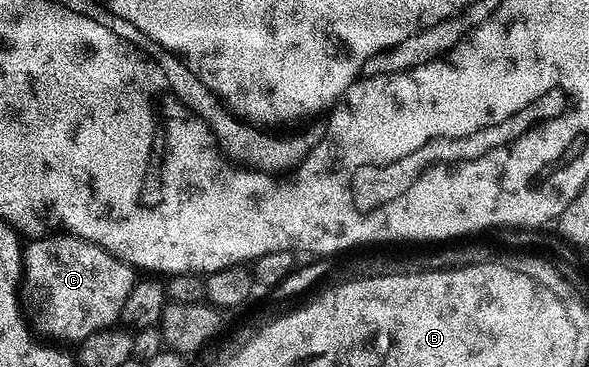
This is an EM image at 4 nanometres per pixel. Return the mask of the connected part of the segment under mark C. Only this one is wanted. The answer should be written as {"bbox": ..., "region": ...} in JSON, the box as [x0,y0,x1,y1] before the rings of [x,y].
{"bbox":[19,233,135,345],"region":[[[50,233],[24,244],[19,286],[21,309],[30,328],[42,340],[52,341],[57,345],[77,345],[82,339],[91,337],[91,333],[99,333],[120,320],[127,293],[131,293],[135,282],[133,275],[134,268],[107,253],[99,245],[88,243],[78,235]]]}

